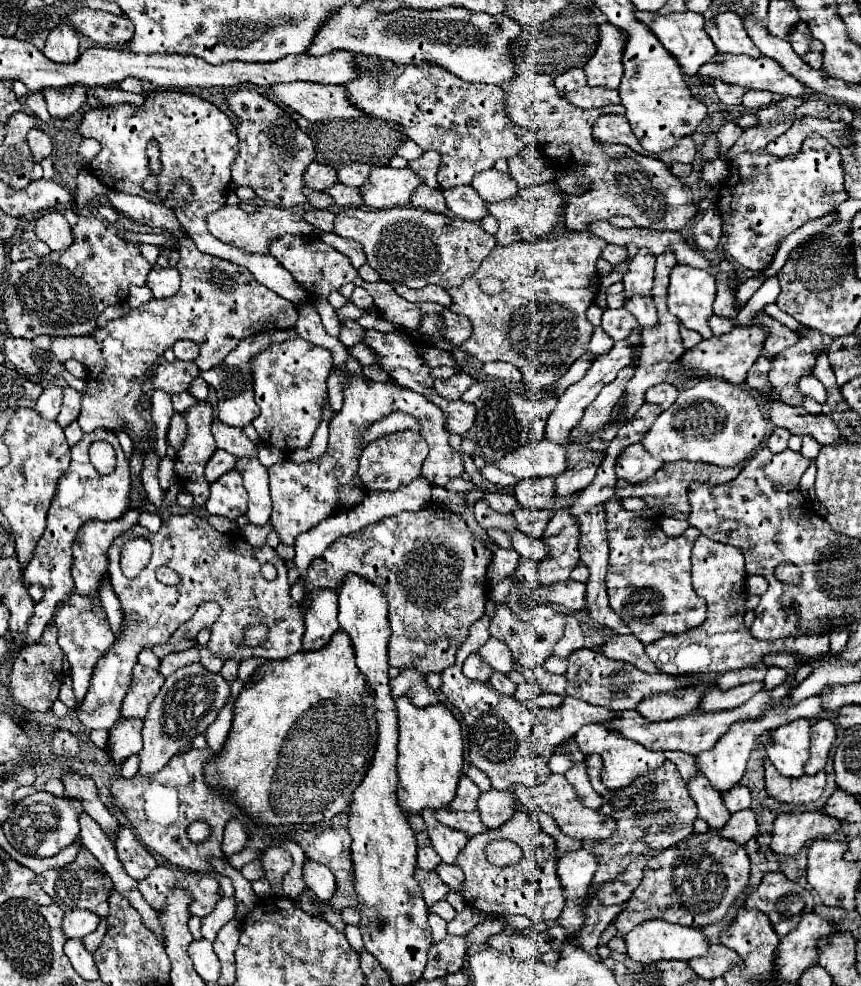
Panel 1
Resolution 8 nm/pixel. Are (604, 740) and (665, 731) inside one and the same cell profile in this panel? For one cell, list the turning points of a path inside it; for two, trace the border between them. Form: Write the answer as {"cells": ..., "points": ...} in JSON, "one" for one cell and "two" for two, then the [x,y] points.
{"cells":"two","points":[[605,726],[606,730],[619,734],[622,738],[630,740],[630,742],[640,743],[651,751],[664,752]]}

